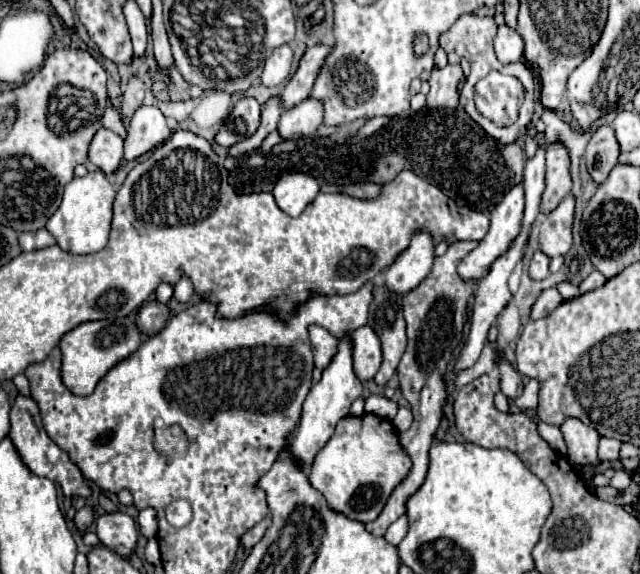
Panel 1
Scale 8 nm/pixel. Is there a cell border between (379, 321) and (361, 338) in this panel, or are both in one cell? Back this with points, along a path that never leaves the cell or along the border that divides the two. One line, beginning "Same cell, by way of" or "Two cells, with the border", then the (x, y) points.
Two cells, with the border (367, 324), (378, 334), (383, 353), (382, 366), (373, 379)

